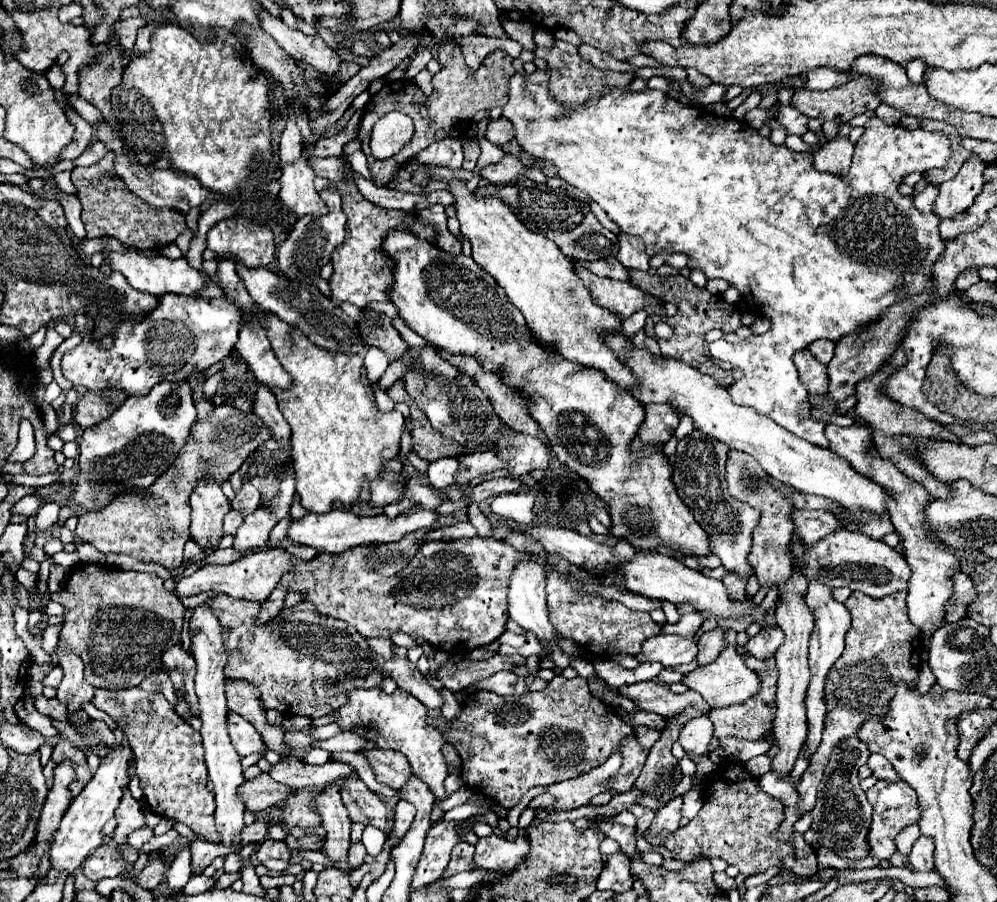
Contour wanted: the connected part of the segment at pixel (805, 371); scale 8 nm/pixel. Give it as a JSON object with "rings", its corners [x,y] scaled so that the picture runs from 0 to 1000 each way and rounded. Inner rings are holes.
{"rings":[[[810,387],[798,389],[796,402],[802,414],[802,422],[808,427],[812,438],[826,438],[830,433],[830,416],[828,405],[816,398],[816,394]]]}

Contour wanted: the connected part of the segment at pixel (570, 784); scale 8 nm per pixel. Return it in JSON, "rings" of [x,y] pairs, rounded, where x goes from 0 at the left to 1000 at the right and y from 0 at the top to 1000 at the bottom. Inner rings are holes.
{"rings":[[[630,819],[622,822],[622,828],[600,850],[594,855],[580,859],[578,864],[570,864],[566,868],[556,868],[550,879],[558,884],[558,892],[554,897],[578,897],[582,892],[590,892],[592,886],[604,877],[610,877],[608,866],[618,859],[618,855],[624,850],[624,828],[630,824]]]}

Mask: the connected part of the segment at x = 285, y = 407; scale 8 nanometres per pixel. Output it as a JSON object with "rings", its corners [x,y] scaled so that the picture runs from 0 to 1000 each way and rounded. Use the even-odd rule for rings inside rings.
{"rings":[[[267,347],[267,371],[279,400],[295,422],[289,433],[273,433],[285,465],[293,473],[293,511],[303,562],[325,571],[325,567],[337,564],[335,558],[343,558],[347,564],[357,560],[385,564],[387,560],[401,558],[409,527],[401,522],[397,533],[389,535],[383,524],[389,522],[389,511],[401,502],[405,460],[395,453],[389,458],[377,453],[363,396],[325,389],[303,367],[293,365],[273,347]],[[365,533],[371,535],[369,555],[361,553]]]}

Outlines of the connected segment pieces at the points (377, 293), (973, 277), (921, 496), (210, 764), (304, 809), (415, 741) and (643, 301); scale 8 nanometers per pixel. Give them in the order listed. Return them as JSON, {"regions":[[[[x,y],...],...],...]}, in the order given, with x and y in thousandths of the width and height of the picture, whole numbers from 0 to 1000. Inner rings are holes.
{"regions":[[[[345,198],[343,203],[337,203],[343,212],[343,234],[347,236],[347,265],[343,272],[339,272],[333,280],[333,294],[335,303],[329,309],[331,316],[331,334],[339,340],[343,336],[353,336],[357,340],[365,340],[369,334],[389,334],[387,320],[393,316],[393,287],[381,278],[381,269],[387,263],[391,254],[409,254],[417,258],[423,265],[429,265],[435,269],[435,254],[425,249],[417,238],[405,236],[405,234],[393,234],[383,232],[359,214],[353,198]]],[[[969,298],[969,300],[965,300],[965,303],[959,307],[957,318],[959,318],[959,320],[971,320],[971,318],[975,318],[975,316],[981,314],[981,312],[983,312],[981,300],[979,300],[979,298]]],[[[837,469],[828,471],[828,484],[832,489],[832,498],[841,502],[845,509],[851,509],[855,518],[859,518],[861,524],[877,531],[879,535],[885,535],[891,540],[897,551],[891,558],[891,564],[895,569],[895,582],[899,584],[899,591],[907,598],[907,620],[915,629],[915,640],[911,642],[911,684],[913,688],[923,697],[925,704],[935,704],[947,688],[947,673],[949,666],[955,662],[957,646],[955,640],[963,633],[963,620],[955,613],[953,606],[947,606],[943,600],[933,595],[933,582],[929,578],[929,562],[935,555],[935,549],[917,531],[909,529],[893,509],[887,509],[881,504],[881,500],[875,493],[873,473],[865,469],[857,469],[853,473],[841,473]]],[[[201,669],[195,673],[195,680],[189,688],[189,702],[193,708],[193,728],[197,731],[197,771],[201,777],[201,797],[203,797],[203,822],[207,830],[207,850],[209,861],[215,868],[217,879],[217,919],[225,935],[241,935],[241,921],[245,917],[245,890],[239,881],[239,873],[245,868],[241,839],[235,833],[231,817],[229,817],[229,804],[227,804],[227,768],[225,768],[225,737],[227,737],[227,720],[223,713],[223,695],[217,682],[209,677],[207,669]]],[[[303,875],[303,877],[297,877],[295,881],[291,881],[287,892],[281,897],[282,916],[287,924],[291,924],[293,917],[315,919],[315,917],[323,915],[321,904],[317,901],[317,895],[315,895],[317,881],[319,881],[319,877],[311,877],[311,875]]],[[[401,762],[399,773],[391,773],[383,764],[355,764],[353,768],[349,768],[349,775],[351,777],[339,788],[341,793],[337,802],[369,822],[375,822],[383,830],[395,830],[405,835],[413,846],[413,855],[421,859],[421,866],[431,873],[433,881],[437,881],[439,888],[447,886],[445,864],[449,861],[449,846],[443,835],[445,819],[439,806],[427,802],[427,784]]],[[[576,292],[578,303],[586,312],[586,316],[592,320],[596,336],[602,340],[608,340],[612,345],[618,345],[624,351],[632,351],[634,347],[642,345],[648,338],[658,338],[662,336],[658,329],[642,323],[640,318],[628,314],[628,312],[618,312],[612,307],[600,307],[592,298],[588,298],[584,292]]]]}

